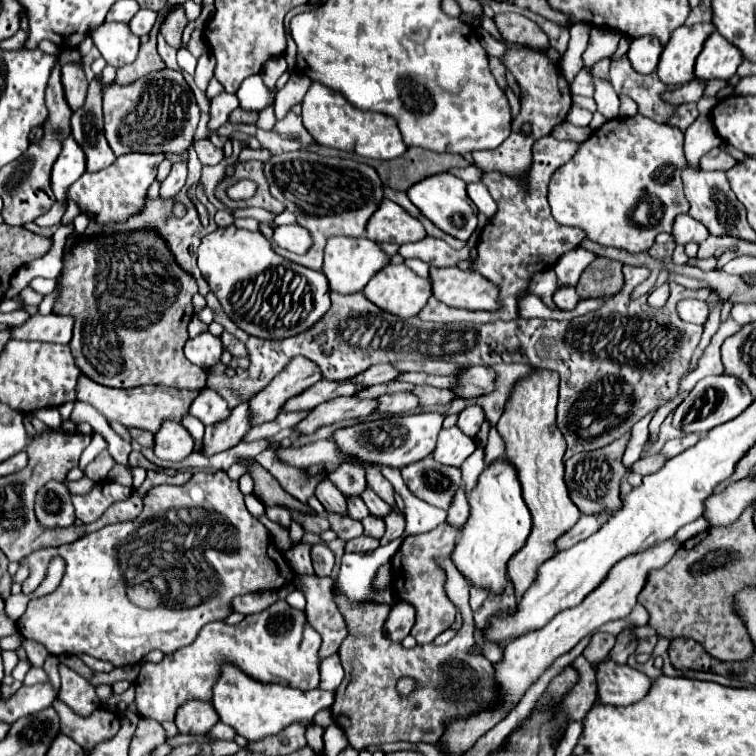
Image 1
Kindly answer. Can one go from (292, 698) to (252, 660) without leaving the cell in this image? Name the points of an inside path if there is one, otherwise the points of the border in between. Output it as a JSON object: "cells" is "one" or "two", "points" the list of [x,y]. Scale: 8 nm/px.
{"cells":"two","points":[[226,666],[237,667],[237,670],[243,671],[243,674],[249,675],[252,679],[262,683],[285,685],[286,687],[303,690],[318,688]]}

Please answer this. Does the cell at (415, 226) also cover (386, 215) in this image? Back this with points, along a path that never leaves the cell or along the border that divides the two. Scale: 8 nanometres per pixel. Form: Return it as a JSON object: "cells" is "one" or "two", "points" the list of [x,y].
{"cells":"one","points":[[400,217]]}

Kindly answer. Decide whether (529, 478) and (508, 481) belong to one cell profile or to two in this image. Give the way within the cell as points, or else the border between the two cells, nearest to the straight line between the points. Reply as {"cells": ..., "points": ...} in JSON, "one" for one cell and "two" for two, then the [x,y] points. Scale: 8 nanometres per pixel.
{"cells":"two","points":[[504,457],[514,464],[518,472],[522,497],[532,516],[532,528],[528,540],[508,561]]}

